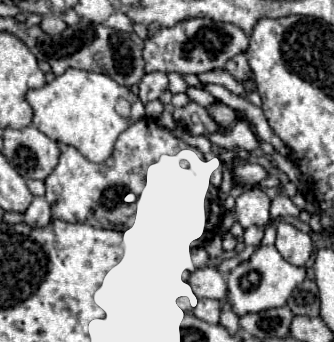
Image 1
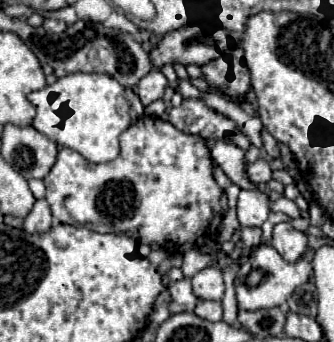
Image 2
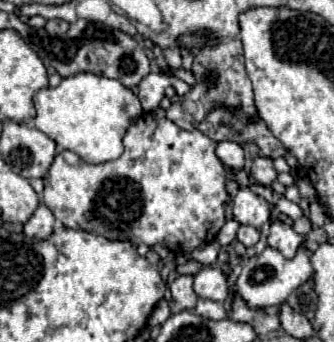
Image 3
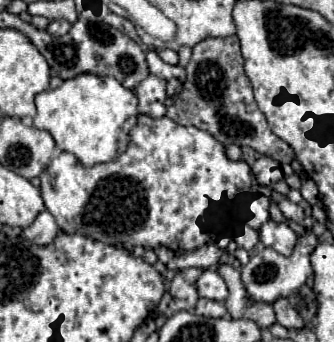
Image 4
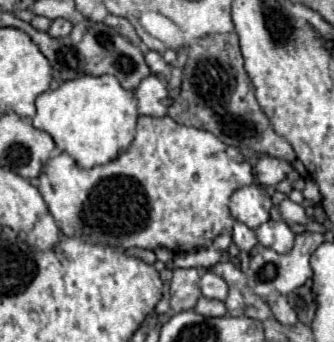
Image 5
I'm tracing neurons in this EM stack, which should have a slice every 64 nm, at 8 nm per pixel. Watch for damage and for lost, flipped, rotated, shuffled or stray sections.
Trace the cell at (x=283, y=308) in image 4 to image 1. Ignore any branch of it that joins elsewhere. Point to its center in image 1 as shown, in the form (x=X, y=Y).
(x=313, y=330)

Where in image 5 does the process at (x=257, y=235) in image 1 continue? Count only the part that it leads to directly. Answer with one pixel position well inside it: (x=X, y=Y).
(x=245, y=238)

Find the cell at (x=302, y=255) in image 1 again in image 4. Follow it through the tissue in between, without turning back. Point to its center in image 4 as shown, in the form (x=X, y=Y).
(x=278, y=236)

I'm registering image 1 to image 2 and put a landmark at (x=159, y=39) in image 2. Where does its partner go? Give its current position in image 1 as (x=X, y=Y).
(x=159, y=39)

